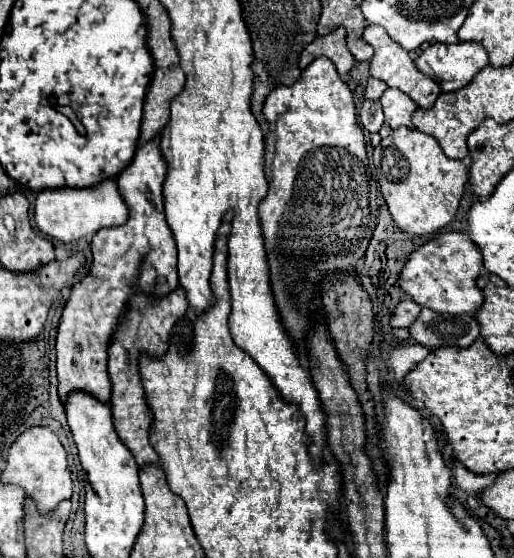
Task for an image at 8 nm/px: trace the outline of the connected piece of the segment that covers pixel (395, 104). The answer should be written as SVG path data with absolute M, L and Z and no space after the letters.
M387 88L385 94L381 96L381 106L385 112L385 122L393 130L397 130L399 126L413 128L411 114L417 110L417 104L405 92L401 92L397 88Z

